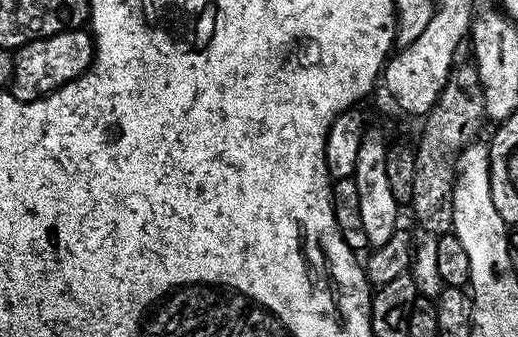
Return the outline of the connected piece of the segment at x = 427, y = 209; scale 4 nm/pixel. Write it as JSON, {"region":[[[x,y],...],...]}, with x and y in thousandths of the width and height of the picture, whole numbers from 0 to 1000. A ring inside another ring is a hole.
{"region":[[[888,190],[876,202],[844,300],[815,356],[817,392],[809,401],[809,436],[799,439],[805,525],[797,525],[797,585],[790,623],[815,682],[830,697],[865,694],[876,677],[875,561],[878,558],[880,466],[903,430],[919,421],[925,374],[936,365],[932,326],[936,288],[929,276],[929,240],[915,190]]]}

